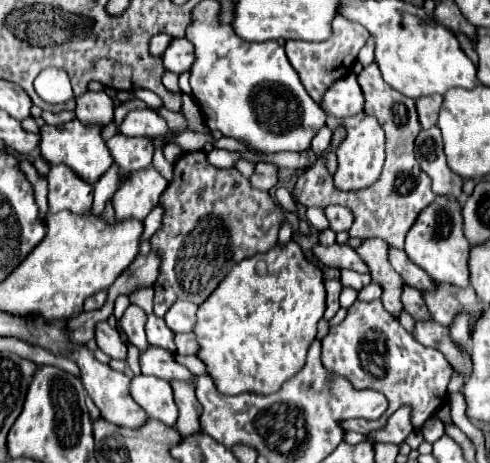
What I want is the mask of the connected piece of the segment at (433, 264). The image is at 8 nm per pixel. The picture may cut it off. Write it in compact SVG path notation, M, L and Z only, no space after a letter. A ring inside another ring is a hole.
M436 196L434 204L418 214L418 220L410 228L404 246L408 258L430 274L432 280L450 282L456 286L468 286L468 244L462 232L462 204L450 200L450 196Z

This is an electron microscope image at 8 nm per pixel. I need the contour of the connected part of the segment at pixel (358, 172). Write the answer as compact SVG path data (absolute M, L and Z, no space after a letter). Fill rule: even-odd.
M358 114L358 116L350 116L346 120L338 120L328 116L326 120L328 128L338 128L344 126L348 130L344 142L340 144L338 152L336 152L338 167L334 172L334 186L338 190L344 192L352 192L352 190L362 190L368 188L368 184L374 184L382 172L382 164L384 164L384 132L382 126L378 124L378 120L374 120L374 116L368 114Z

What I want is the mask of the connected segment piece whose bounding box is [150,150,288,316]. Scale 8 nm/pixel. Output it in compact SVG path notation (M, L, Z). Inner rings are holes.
M204 150L180 154L174 162L172 182L160 196L160 206L164 208L162 226L150 238L150 248L158 250L162 260L154 284L156 316L164 316L176 300L202 304L236 262L274 248L280 226L288 222L268 192L252 188L236 168L214 168Z

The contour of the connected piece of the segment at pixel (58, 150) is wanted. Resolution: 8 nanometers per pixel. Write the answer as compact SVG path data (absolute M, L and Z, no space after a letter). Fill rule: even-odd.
M72 120L72 122L66 122L62 126L44 124L40 128L40 156L50 166L64 164L64 166L74 168L74 172L82 180L88 180L88 184L96 184L96 180L112 166L106 142L100 136L100 128L98 126L88 128L88 126L80 124L80 120Z

